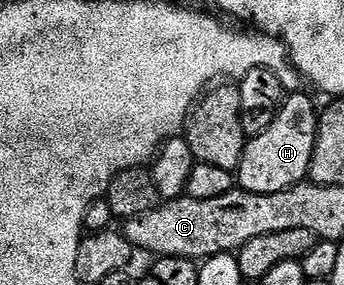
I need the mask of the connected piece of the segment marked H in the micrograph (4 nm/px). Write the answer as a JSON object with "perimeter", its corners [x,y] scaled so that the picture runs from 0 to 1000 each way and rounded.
{"perimeter":[[[840,330],[814,375],[808,411],[797,411],[797,425],[785,425],[785,439],[773,439],[762,467],[730,477],[712,498],[703,565],[680,614],[695,667],[727,677],[820,677],[895,628],[930,411],[916,354],[884,330]]]}

